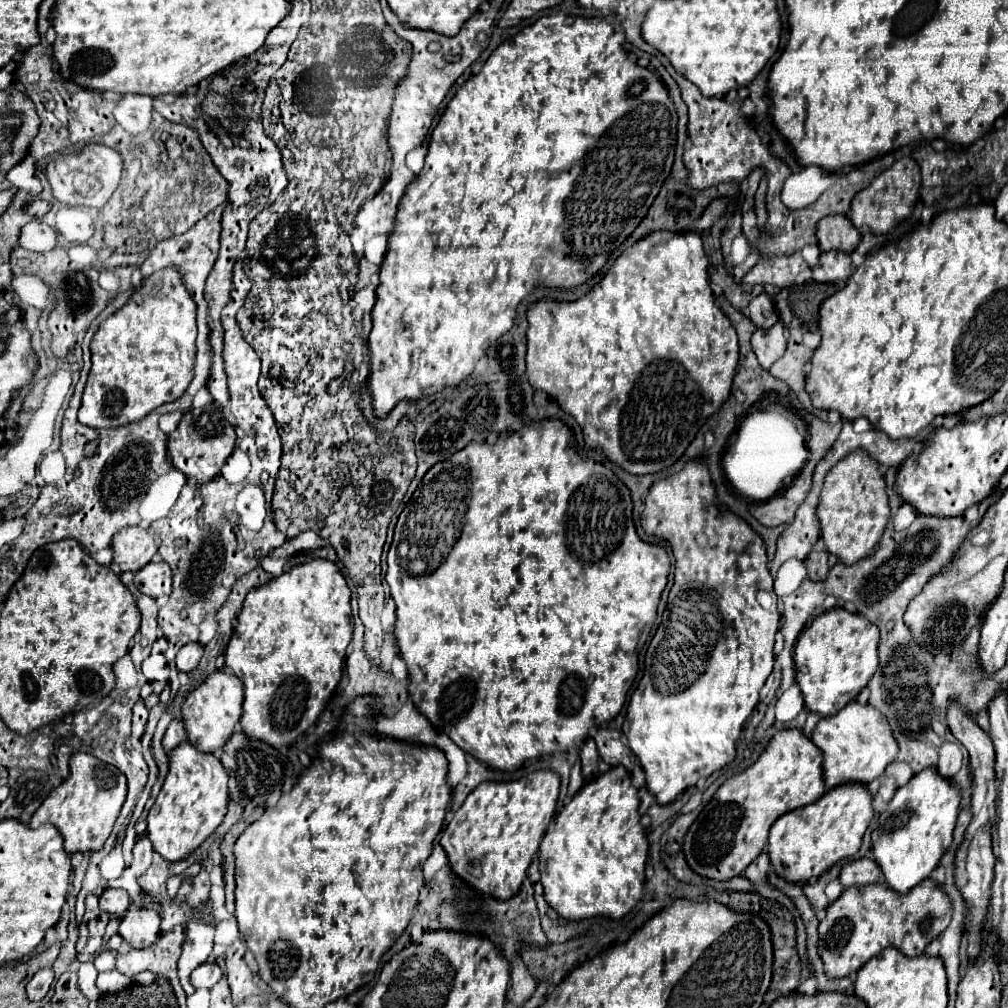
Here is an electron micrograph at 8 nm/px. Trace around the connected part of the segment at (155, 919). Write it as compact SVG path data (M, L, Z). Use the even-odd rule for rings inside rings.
M130 909L122 923L120 935L134 949L146 949L160 937L160 913L154 909Z

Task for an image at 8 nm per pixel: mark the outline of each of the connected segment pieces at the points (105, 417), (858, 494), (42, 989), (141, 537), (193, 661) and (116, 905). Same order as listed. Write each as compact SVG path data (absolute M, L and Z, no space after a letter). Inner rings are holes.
M170 265L146 277L138 289L134 289L128 303L104 319L92 337L92 369L84 387L82 405L78 411L78 421L94 429L110 429L140 421L156 407L178 399L194 373L194 355L196 355L196 303L192 301L182 273Z
M864 449L848 453L828 471L824 489L820 493L818 519L820 537L826 549L846 565L852 565L858 559L866 557L868 551L872 551L878 545L890 521L890 503L880 463L872 459Z
M40 969L30 983L26 985L26 995L30 997L30 1001L42 1001L46 997L46 993L50 991L50 985L54 981L54 971L52 969Z
M124 527L122 531L118 531L114 535L112 549L114 549L114 563L118 563L122 571L140 571L156 555L158 543L156 543L154 535L148 529L142 529L142 527Z
M190 643L190 645L184 645L178 655L176 655L176 667L184 673L190 673L192 669L196 669L196 665L200 663L204 655L204 647L200 643Z
M104 889L100 897L100 907L110 915L124 915L132 901L124 889Z

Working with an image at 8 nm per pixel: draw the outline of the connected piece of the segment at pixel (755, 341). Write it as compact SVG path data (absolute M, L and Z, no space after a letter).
M782 321L772 325L770 329L756 329L752 335L752 349L758 357L758 363L764 369L770 369L770 365L780 359L786 351L786 327Z

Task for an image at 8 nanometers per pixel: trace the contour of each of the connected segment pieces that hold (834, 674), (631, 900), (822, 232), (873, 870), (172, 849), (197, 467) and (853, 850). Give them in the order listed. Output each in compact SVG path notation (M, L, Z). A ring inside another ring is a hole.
M834 607L818 615L796 641L796 677L830 677L830 685L800 685L806 707L826 717L838 713L848 701L856 699L878 669L878 645L880 629L860 613ZM824 667L828 667L828 671L822 671Z
M610 767L598 779L584 785L564 807L570 823L548 827L540 843L540 875L544 897L562 917L612 917L620 919L640 899L644 885L644 867L648 857L648 835L640 823L640 797L632 785L630 771Z
M828 215L818 221L816 237L822 251L852 253L860 243L860 231L846 215Z
M860 857L852 859L842 865L840 871L840 883L844 887L852 885L868 885L868 883L878 883L882 877L882 869L878 869L878 863L870 857Z
M188 741L170 753L170 771L146 819L148 839L164 859L180 861L188 857L188 853L192 853L224 821L230 805L228 777L230 775L220 765L220 759L212 753L198 751Z
M216 403L204 405L200 409L190 409L182 415L178 427L168 435L168 453L172 465L182 471L186 477L196 479L198 483L206 483L220 475L222 465L228 461L236 445L234 427L222 413L222 407Z
M844 783L828 789L816 803L810 803L798 811L782 815L770 829L768 857L774 871L792 883L804 883L812 877L820 877L834 863L854 857L860 849L862 837L874 817L874 797L868 791L868 783Z

